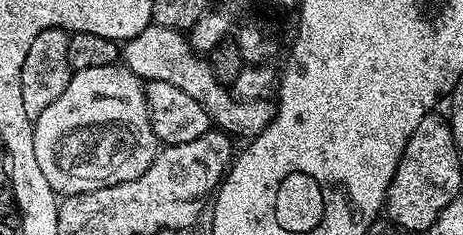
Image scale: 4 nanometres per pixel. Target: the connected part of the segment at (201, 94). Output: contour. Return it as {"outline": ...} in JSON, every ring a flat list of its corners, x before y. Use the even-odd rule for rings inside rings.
{"outline":[[151,23,146,29,140,31,138,35,125,42,120,49,120,61,127,69,132,70,138,77,146,81,163,81,172,83,172,87,180,87,180,91,188,91,192,99,196,99,209,115,211,122,221,130,236,135,244,134,244,137,251,137,263,130,274,117,275,104,268,99,257,100,255,104,237,99,223,82,221,82,213,72,209,60,205,56,195,55,192,46,185,32,170,29,167,25]]}

